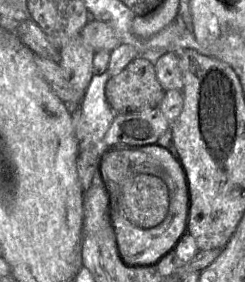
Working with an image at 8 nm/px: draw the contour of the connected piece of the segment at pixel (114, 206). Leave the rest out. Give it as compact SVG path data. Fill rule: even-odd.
M157 144L121 147L105 157L102 171L108 181L110 219L123 261L149 263L187 234L187 179L178 158L166 148Z

